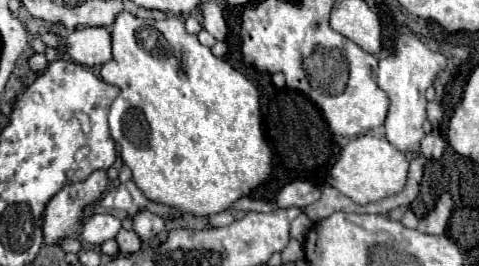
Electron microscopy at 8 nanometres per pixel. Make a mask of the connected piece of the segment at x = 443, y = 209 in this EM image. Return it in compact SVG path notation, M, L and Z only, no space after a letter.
M443 192L435 204L435 208L419 222L419 232L425 234L445 234L447 228L447 220L451 216L453 210L453 198L449 192Z

